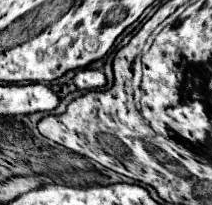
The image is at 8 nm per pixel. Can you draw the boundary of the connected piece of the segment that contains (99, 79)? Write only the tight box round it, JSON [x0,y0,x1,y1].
[74,69,106,91]

